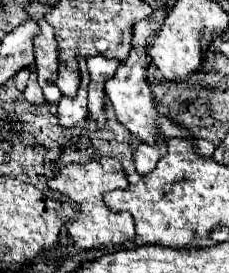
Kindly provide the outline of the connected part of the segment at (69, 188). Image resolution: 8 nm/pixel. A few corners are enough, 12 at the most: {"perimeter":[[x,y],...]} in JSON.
{"perimeter":[[113,158],[63,166],[49,182],[77,204],[69,236],[81,250],[135,238],[129,212],[105,206],[127,188]]}

